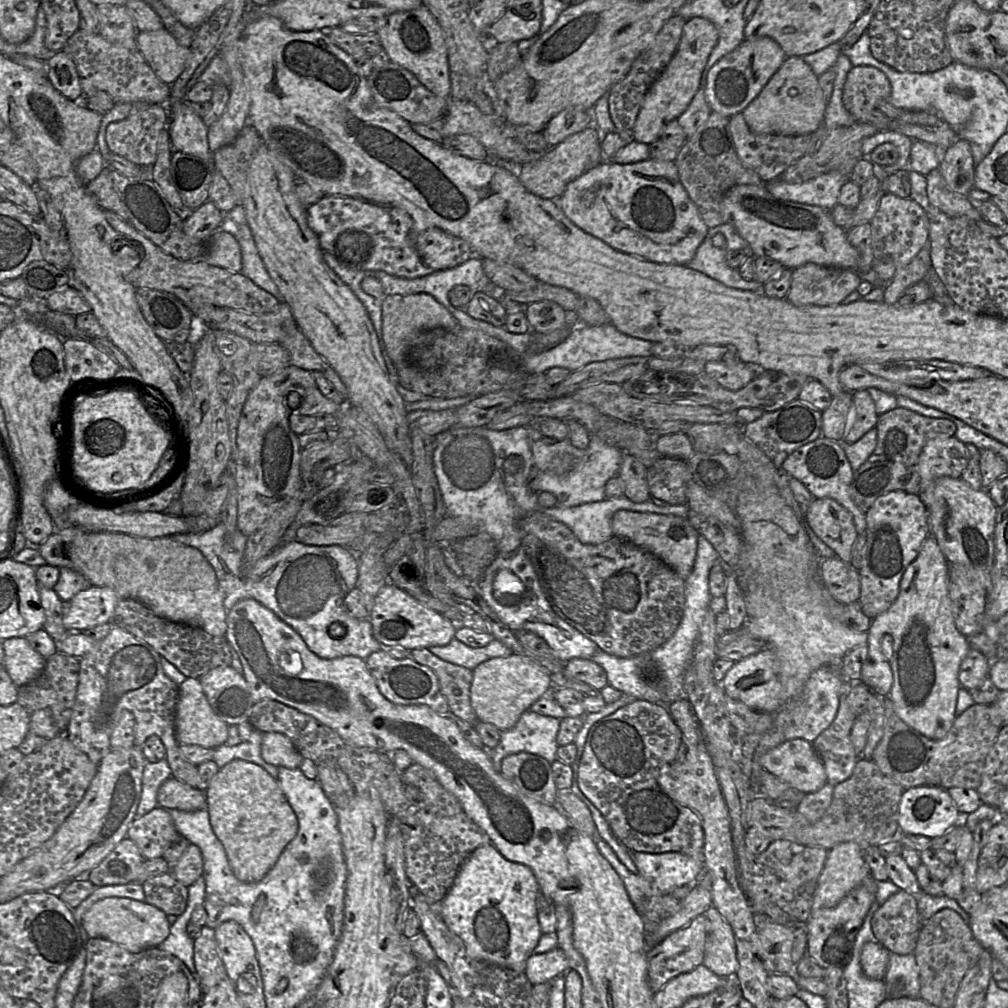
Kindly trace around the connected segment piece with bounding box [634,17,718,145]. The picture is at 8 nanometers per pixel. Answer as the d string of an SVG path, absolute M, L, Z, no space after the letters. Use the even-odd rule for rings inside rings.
M695 17L686 21L680 43L671 61L648 90L634 127L634 139L651 145L670 122L685 112L701 88L702 73L718 42L718 30L708 19Z

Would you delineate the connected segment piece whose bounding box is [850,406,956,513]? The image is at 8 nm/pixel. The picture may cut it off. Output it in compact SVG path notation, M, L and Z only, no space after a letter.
M899 406L878 415L875 429L877 431L876 448L854 472L850 485L851 498L863 513L876 499L891 491L900 490L918 495L921 483L918 462L924 446L930 439L951 437L956 432L956 426L950 420L926 417Z

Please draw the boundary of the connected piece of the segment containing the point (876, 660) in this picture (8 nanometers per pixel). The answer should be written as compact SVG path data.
M881 640L878 650L876 646L868 646L868 657L861 669L861 681L878 696L887 697L893 685L893 672L890 661L882 653Z

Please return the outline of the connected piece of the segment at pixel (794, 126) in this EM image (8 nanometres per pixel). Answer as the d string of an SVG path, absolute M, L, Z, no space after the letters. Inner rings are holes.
M787 57L742 115L759 134L803 135L814 133L822 124L826 100L818 76L802 57Z

